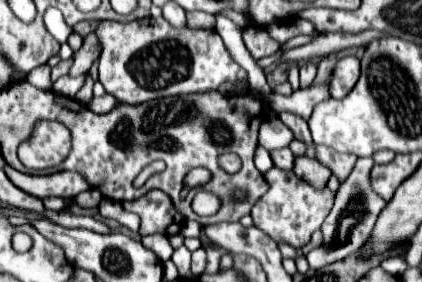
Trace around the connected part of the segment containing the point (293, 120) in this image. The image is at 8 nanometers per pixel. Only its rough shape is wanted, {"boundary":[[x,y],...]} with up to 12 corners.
{"boundary":[[280,114],[280,120],[306,144],[306,156],[316,158],[308,124],[300,116]]}

